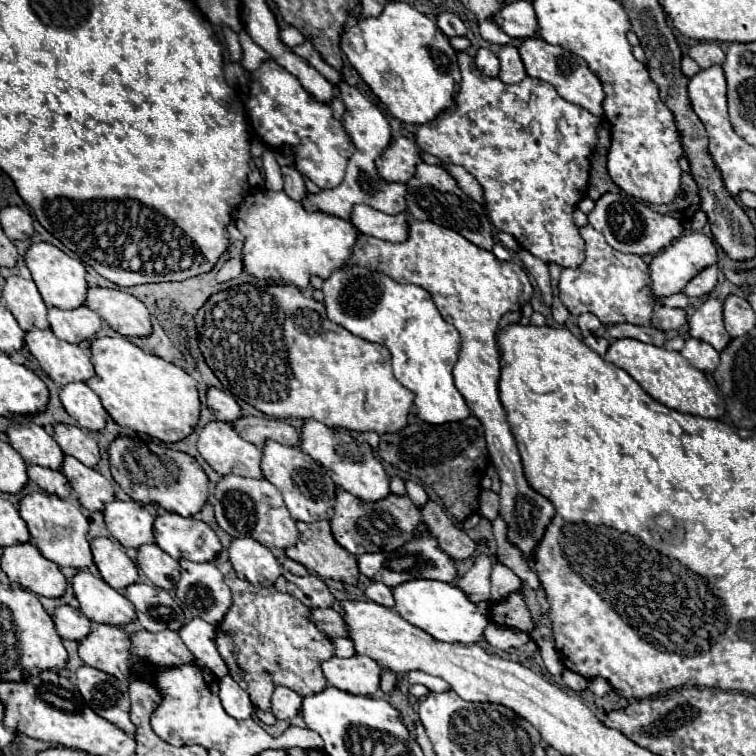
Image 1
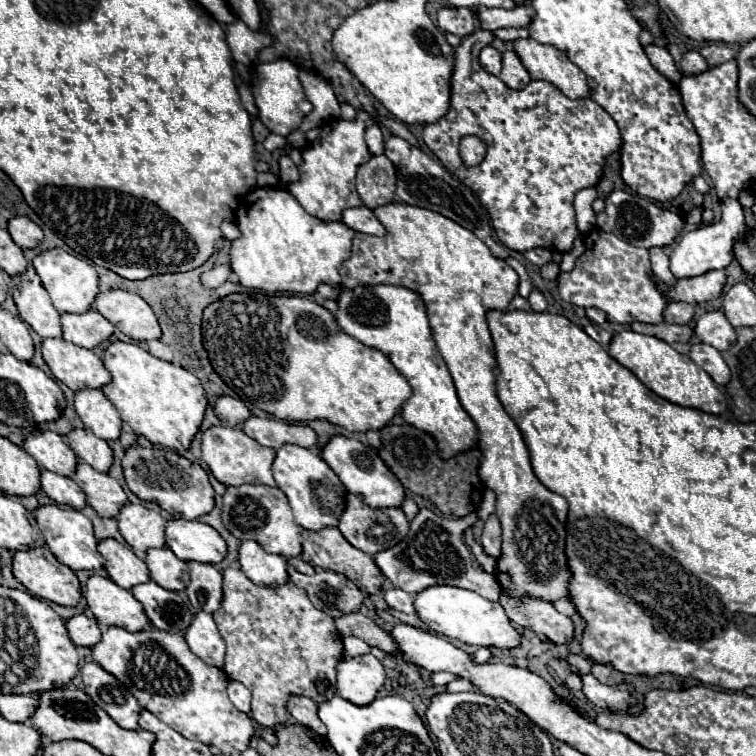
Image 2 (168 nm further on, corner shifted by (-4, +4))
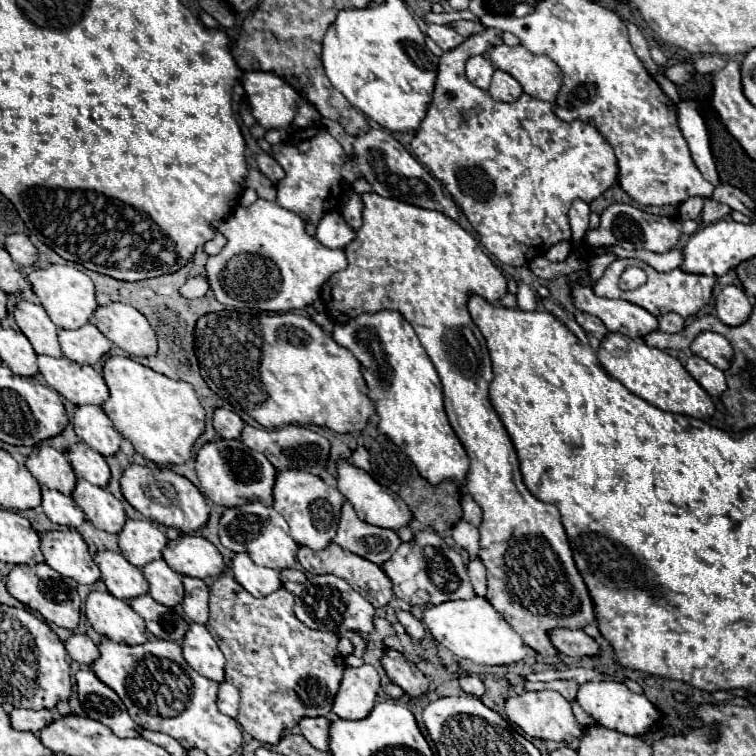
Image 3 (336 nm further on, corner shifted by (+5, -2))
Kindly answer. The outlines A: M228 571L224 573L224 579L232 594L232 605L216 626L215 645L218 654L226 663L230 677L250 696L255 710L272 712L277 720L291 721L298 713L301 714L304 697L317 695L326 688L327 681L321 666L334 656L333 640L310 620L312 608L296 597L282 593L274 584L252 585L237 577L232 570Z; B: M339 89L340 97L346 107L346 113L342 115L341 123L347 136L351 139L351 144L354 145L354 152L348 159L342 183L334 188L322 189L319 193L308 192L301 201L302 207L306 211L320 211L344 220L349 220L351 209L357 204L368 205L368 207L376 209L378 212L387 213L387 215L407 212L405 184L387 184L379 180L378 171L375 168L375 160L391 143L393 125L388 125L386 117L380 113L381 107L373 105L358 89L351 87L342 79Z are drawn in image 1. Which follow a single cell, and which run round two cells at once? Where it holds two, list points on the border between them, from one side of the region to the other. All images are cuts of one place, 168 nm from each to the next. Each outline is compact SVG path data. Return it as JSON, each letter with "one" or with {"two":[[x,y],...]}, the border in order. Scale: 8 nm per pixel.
{"A":{"two":[[303,697],[291,688],[279,685],[273,691],[270,698],[271,711]]},"B":"one"}

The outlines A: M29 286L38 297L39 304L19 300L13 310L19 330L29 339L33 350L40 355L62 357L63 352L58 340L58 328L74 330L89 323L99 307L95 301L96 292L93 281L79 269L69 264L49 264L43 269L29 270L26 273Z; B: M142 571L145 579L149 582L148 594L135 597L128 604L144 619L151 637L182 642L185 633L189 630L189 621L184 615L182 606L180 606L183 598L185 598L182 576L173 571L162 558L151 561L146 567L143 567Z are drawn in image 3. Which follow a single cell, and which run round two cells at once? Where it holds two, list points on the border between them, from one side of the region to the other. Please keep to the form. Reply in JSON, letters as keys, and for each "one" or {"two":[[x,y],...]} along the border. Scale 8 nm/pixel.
{"A":{"two":[[39,304],[47,315],[58,327]]},"B":{"two":[[148,594],[166,606],[179,606]]}}

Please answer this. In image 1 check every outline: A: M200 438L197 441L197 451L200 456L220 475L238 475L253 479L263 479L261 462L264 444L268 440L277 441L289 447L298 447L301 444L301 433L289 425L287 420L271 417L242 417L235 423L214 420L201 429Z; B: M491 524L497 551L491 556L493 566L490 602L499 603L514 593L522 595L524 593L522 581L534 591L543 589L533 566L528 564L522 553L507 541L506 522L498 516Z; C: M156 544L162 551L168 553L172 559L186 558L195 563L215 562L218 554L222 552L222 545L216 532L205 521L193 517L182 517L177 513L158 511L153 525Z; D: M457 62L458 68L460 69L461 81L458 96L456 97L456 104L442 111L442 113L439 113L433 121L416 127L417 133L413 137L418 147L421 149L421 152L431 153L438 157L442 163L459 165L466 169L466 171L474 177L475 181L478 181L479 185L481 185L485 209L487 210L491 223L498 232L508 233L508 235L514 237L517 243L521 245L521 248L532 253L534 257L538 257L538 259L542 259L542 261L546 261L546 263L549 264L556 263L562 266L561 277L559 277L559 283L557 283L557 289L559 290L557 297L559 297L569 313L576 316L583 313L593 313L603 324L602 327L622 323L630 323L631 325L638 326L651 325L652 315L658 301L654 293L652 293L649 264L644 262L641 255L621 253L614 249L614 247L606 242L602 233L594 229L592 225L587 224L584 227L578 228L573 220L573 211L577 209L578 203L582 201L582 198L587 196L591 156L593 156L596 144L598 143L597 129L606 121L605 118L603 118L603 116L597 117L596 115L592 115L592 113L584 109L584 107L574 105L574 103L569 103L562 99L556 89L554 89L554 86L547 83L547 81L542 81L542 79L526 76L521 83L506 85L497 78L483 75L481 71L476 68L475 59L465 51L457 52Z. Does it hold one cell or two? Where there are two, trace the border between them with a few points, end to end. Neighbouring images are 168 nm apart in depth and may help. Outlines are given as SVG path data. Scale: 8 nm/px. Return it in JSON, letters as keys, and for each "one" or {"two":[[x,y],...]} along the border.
{"A":{"two":[[233,424],[233,428],[243,438],[261,449]]},"B":{"two":[[493,555],[507,566],[521,581]]},"C":"one","D":{"two":[[579,228],[579,236],[583,246],[582,261],[573,267],[563,268]]}}

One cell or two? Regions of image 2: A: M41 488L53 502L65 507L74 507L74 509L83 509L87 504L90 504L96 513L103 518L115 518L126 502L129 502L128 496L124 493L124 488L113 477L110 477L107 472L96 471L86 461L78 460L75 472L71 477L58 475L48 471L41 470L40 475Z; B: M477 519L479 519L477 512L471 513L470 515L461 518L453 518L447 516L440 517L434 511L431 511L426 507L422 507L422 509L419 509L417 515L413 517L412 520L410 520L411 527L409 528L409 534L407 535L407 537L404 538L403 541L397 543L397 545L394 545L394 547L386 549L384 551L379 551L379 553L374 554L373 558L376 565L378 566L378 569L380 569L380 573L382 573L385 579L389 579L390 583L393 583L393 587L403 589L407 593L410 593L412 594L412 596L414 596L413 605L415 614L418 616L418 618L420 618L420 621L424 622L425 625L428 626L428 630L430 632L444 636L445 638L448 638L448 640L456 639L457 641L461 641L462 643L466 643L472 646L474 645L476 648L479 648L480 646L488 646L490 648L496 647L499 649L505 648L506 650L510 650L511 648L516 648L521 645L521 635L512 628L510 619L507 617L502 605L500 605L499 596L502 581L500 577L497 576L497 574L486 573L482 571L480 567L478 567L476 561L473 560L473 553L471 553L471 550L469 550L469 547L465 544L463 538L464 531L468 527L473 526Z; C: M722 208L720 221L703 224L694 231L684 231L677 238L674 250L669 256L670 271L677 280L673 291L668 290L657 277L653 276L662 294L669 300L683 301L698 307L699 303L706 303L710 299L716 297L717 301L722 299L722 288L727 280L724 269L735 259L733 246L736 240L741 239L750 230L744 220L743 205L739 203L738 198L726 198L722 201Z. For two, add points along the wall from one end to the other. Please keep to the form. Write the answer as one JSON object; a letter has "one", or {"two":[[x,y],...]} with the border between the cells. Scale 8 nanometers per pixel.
{"A":{"two":[[70,478],[81,489],[87,503]]},"B":{"two":[[414,596],[419,590],[432,584],[452,584],[468,588],[485,598],[498,602]]},"C":{"two":[[723,270],[712,269],[696,276],[679,278],[677,280]]}}

